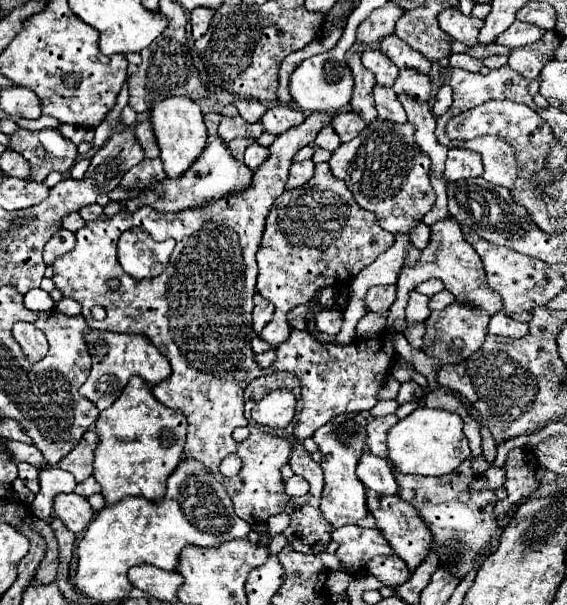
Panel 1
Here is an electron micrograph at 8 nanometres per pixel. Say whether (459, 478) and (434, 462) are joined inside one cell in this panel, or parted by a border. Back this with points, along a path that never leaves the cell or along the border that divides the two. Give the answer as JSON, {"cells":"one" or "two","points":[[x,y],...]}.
{"cells":"two","points":[[393,468],[403,474],[437,477],[450,474],[461,465],[461,462],[472,457]]}

